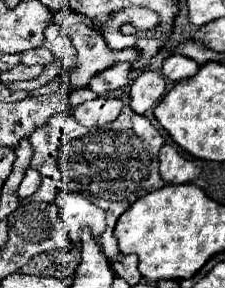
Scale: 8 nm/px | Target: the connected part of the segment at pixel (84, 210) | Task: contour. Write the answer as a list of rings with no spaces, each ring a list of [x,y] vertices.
[[[65,189],[65,191],[59,193],[55,203],[61,211],[61,217],[67,225],[67,231],[69,231],[73,245],[79,245],[81,225],[89,225],[93,237],[97,237],[105,231],[105,211],[101,207],[93,205],[81,193]]]

